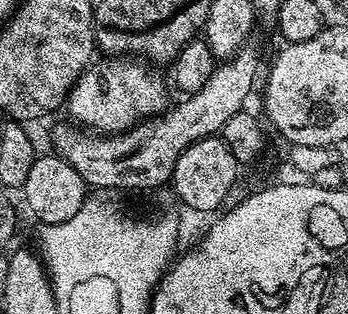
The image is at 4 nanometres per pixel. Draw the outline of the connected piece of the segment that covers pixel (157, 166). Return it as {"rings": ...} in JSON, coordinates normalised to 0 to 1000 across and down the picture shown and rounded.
{"rings":[[[704,140],[670,185],[641,188],[603,242],[603,255],[592,255],[592,268],[580,268],[569,293],[537,303],[520,338],[497,334],[468,363],[417,376],[411,389],[391,392],[345,427],[279,427],[218,395],[161,401],[149,414],[147,475],[224,545],[244,592],[279,592],[287,602],[279,608],[287,611],[448,605],[457,592],[480,596],[494,576],[511,497],[523,497],[523,484],[534,484],[546,459],[629,430],[649,382],[661,382],[672,357],[716,334],[713,309],[733,274],[739,283],[750,236],[744,166],[724,140]]]}

